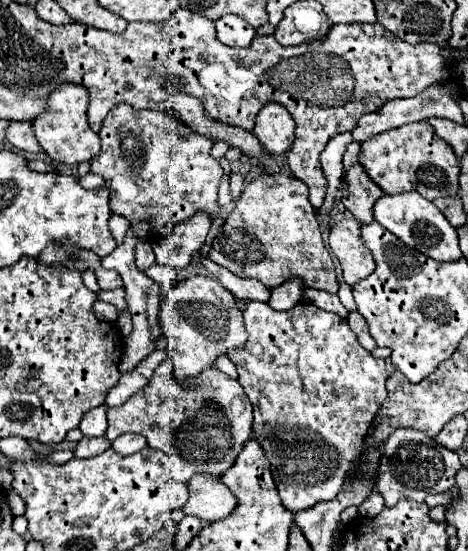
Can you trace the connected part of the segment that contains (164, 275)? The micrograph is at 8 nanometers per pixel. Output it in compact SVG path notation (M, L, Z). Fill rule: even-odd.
M158 263L152 265L152 267L146 271L146 275L148 275L150 279L154 279L156 283L162 285L162 293L160 293L160 299L162 299L162 301L172 293L172 289L174 289L176 283L178 283L176 271L170 269L170 267L160 267Z

